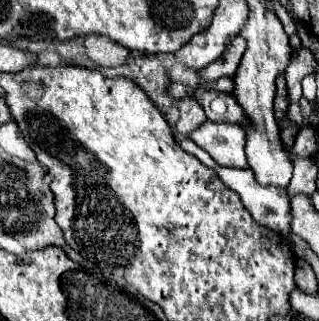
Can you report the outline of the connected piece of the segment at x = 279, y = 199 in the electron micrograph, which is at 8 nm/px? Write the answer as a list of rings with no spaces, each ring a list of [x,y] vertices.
[[[214,160],[210,168],[218,172],[226,188],[236,192],[244,208],[260,226],[268,226],[274,232],[288,236],[290,232],[290,214],[288,214],[288,196],[286,190],[272,190],[272,186],[260,186],[250,168],[222,168]]]

